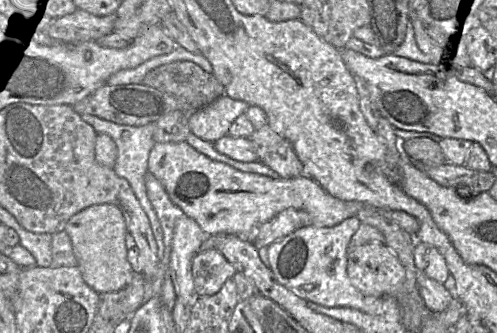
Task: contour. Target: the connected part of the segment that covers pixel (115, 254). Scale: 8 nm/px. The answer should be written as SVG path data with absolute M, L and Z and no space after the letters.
M98 204L87 207L73 215L64 231L69 235L77 266L84 281L99 294L116 292L125 288L132 280L134 270L127 259L128 233L121 210L111 204Z

